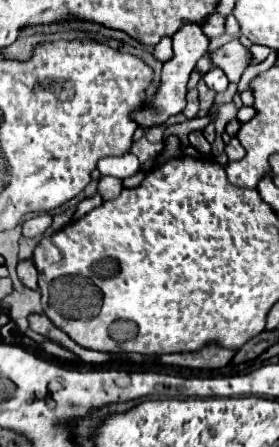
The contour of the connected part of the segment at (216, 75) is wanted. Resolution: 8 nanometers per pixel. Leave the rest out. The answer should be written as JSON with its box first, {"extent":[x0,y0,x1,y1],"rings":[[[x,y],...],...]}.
{"extent":[204,67,228,91],"rings":[[[212,67],[206,75],[204,75],[204,81],[206,81],[206,85],[210,87],[210,89],[214,89],[214,91],[224,91],[226,87],[228,87],[228,77],[226,77],[226,73],[222,71],[222,69],[218,69],[218,67]]]}

